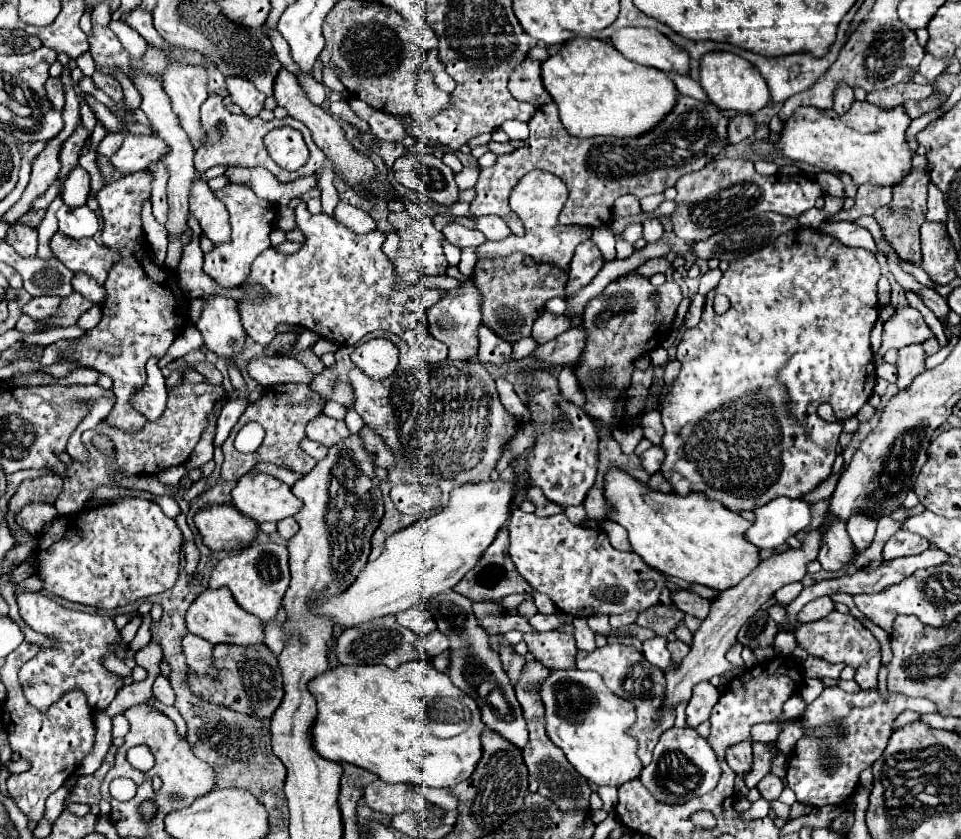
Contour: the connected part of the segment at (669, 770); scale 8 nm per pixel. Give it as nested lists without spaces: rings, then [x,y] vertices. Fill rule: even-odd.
[[[667,729],[657,747],[653,749],[653,761],[641,771],[641,783],[651,791],[653,799],[663,805],[683,805],[695,797],[709,793],[721,777],[719,761],[707,743],[695,729]]]

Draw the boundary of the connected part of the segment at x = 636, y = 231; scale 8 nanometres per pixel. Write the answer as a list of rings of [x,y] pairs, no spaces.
[[[631,223],[631,225],[625,227],[625,231],[621,235],[617,235],[617,239],[623,239],[623,241],[633,245],[641,237],[641,231],[643,231],[643,227],[639,223]]]

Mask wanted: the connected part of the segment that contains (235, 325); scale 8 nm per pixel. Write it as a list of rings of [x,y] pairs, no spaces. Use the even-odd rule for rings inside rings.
[[[209,297],[201,319],[197,321],[199,331],[207,343],[207,349],[217,357],[235,359],[237,353],[243,351],[247,333],[243,331],[237,301],[229,297]]]

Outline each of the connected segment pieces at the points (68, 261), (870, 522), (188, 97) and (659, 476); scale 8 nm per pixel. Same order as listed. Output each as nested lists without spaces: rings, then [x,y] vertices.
[[[59,231],[51,237],[49,247],[55,259],[59,259],[67,269],[85,271],[95,277],[99,285],[105,283],[111,265],[119,259],[119,255],[93,239],[71,239],[67,235],[59,235]]]
[[[855,511],[851,519],[847,521],[849,537],[853,539],[857,549],[867,549],[875,537],[877,519],[871,519],[871,515],[863,515],[863,511]]]
[[[211,59],[203,67],[183,61],[167,63],[163,71],[163,87],[171,97],[173,111],[181,127],[187,131],[193,147],[201,147],[203,129],[199,125],[199,107],[207,99],[207,67],[215,65]]]
[[[661,471],[653,473],[653,475],[651,475],[651,479],[649,479],[647,483],[649,483],[649,487],[651,487],[651,489],[655,489],[655,491],[663,491],[663,493],[673,491],[673,487],[667,483],[667,479],[663,479],[663,473],[661,473]]]

